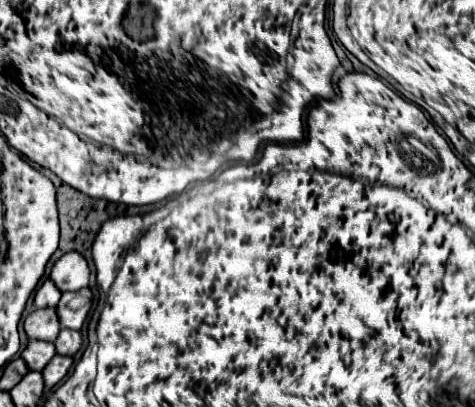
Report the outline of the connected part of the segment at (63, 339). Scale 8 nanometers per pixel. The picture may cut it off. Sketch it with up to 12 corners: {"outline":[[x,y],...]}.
{"outline":[[62,329],[56,337],[60,355],[76,355],[82,347],[80,331]]}

